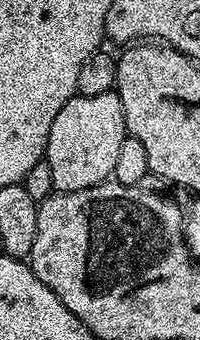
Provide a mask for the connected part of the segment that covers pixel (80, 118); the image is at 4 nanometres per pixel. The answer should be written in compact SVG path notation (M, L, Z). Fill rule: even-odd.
M115 91L103 95L75 95L55 115L43 160L51 167L53 188L59 193L83 191L112 178L115 158L126 137L123 103Z

